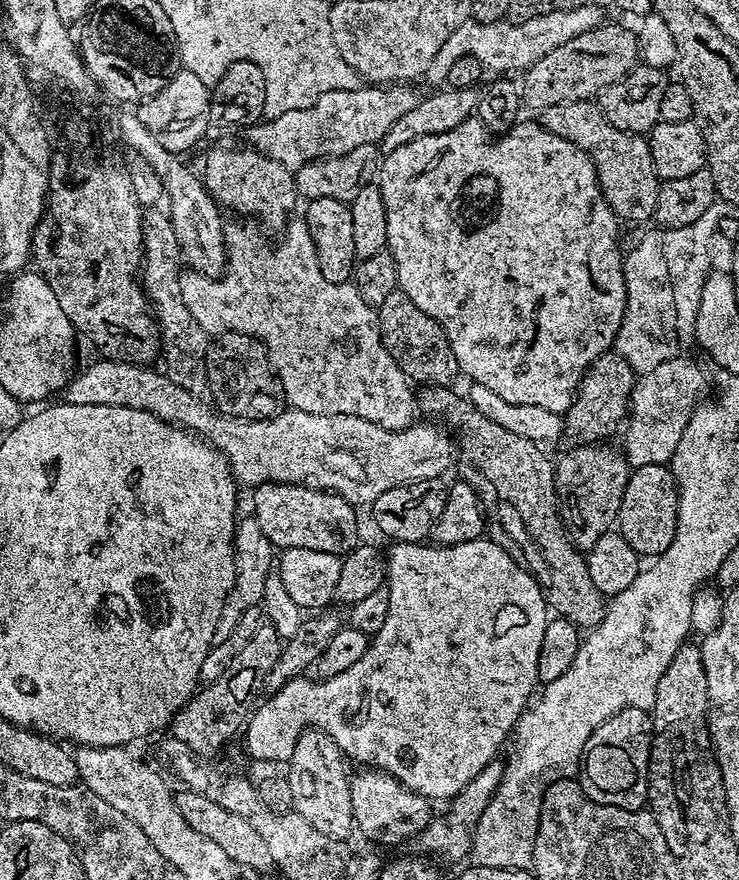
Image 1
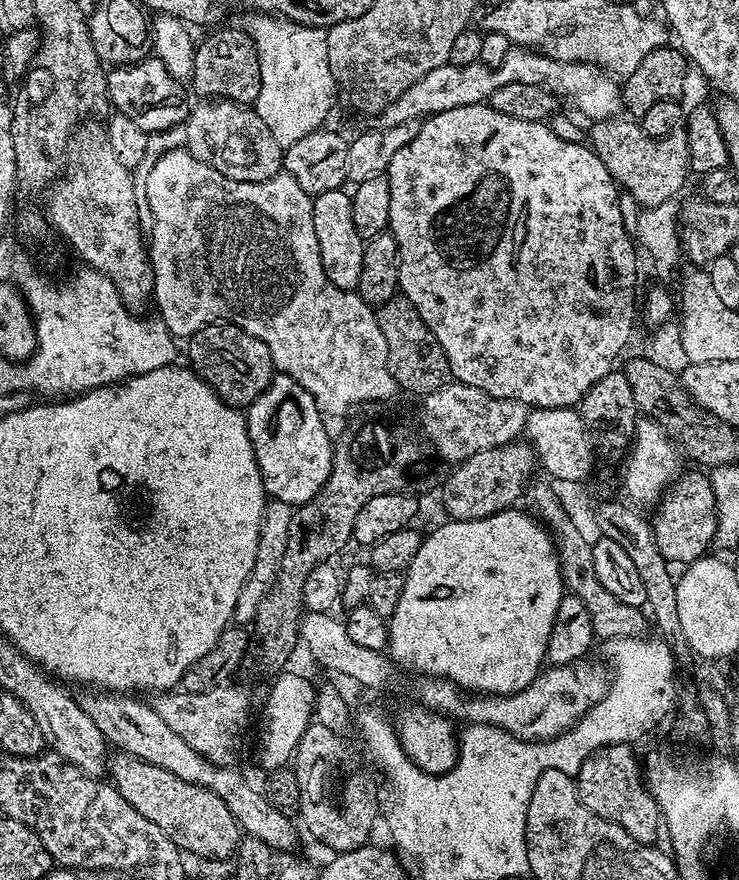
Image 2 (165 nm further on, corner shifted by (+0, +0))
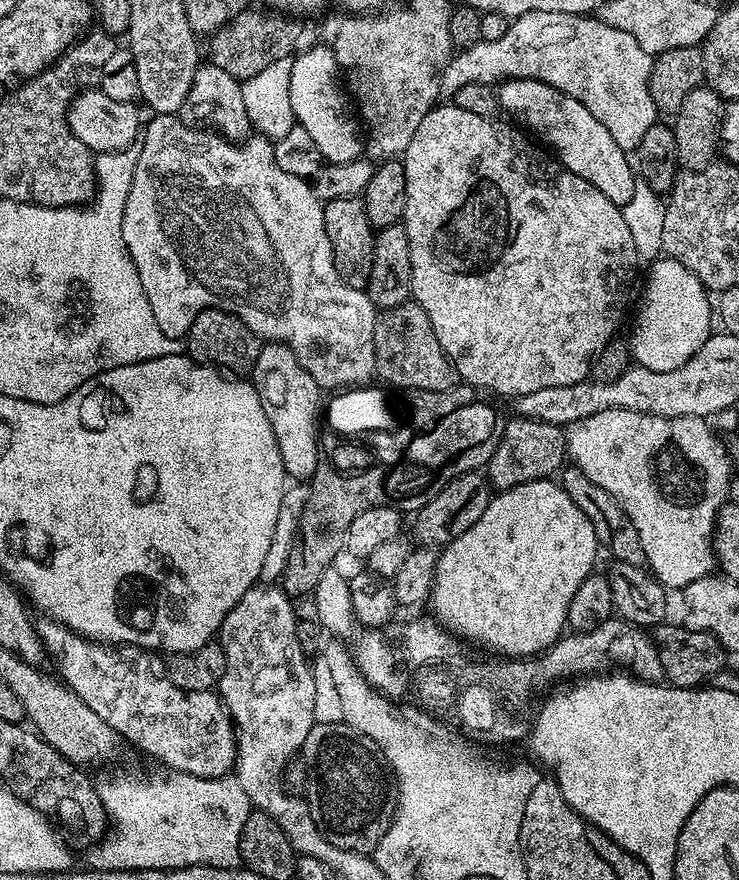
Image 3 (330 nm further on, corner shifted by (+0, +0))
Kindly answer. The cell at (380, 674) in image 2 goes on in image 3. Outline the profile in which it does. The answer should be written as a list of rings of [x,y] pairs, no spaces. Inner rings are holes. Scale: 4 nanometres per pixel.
[[[619,618],[602,622],[602,626],[594,626],[589,632],[561,635],[555,644],[535,658],[508,658],[496,662],[500,664],[488,665],[480,660],[455,660],[441,663],[440,672],[423,673],[419,707],[448,728],[465,728],[474,739],[485,740],[488,744],[512,744],[529,735],[534,719],[532,691],[536,682],[568,676],[571,672],[604,674],[609,670],[627,670],[635,679],[645,680],[647,684],[658,684],[665,679],[655,639],[645,629]]]

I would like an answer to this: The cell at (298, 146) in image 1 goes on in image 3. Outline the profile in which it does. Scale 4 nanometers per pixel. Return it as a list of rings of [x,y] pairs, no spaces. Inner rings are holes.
[[[531,12],[515,17],[502,38],[480,39],[474,46],[457,51],[444,67],[440,90],[452,98],[462,86],[536,79],[577,99],[606,126],[619,146],[634,150],[646,130],[658,123],[658,109],[650,96],[653,59],[626,30],[618,30],[595,15]]]

